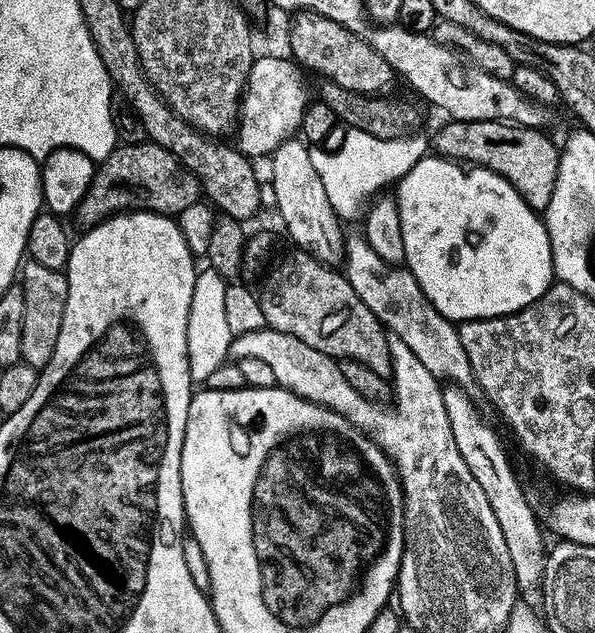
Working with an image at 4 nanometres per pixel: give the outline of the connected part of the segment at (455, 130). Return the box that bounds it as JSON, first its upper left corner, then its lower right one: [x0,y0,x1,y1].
[436,122,562,214]

